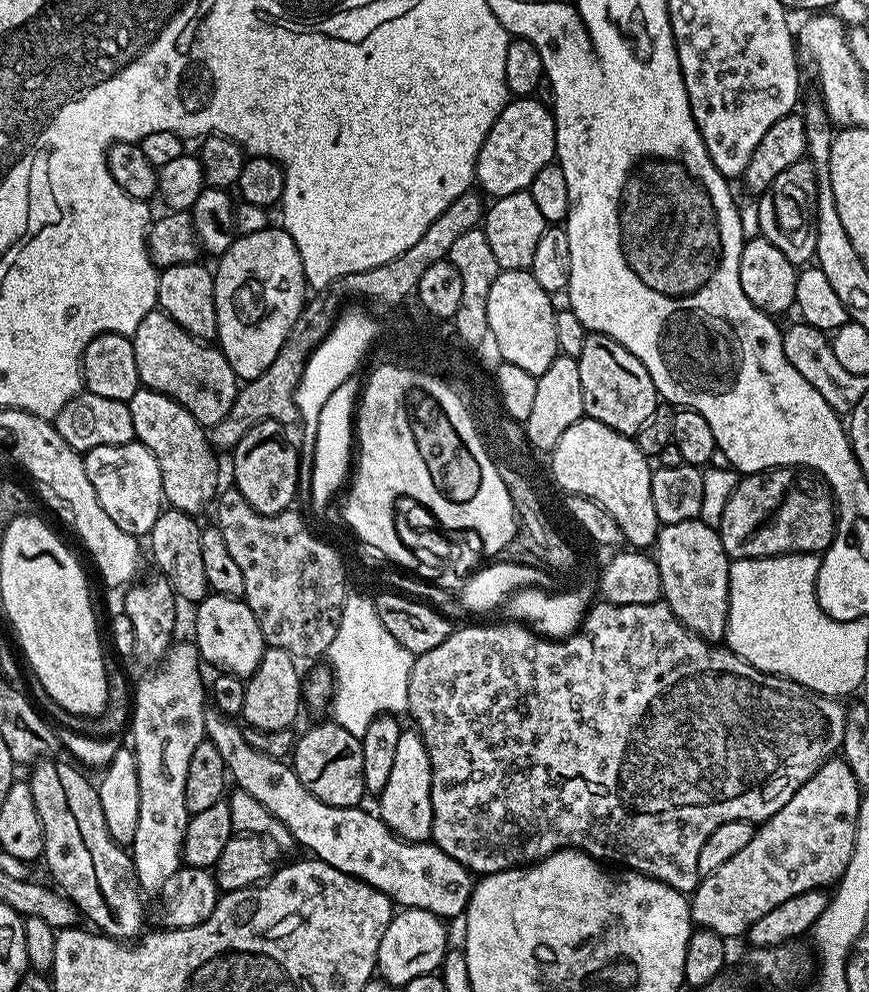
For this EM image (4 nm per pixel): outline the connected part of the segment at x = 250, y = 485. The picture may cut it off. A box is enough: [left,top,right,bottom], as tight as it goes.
[230,420,300,516]

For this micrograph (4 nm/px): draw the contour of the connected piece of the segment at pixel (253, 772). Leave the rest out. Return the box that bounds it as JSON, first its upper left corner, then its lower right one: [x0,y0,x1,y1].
[205,711,473,918]

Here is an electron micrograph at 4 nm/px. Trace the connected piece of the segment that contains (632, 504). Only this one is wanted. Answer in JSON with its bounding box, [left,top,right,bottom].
[550,418,662,550]

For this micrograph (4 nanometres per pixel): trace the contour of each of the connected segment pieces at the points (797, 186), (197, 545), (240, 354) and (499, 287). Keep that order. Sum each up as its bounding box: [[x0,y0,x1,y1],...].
[[758,159,816,266],[146,506,210,606],[214,226,306,382],[486,270,558,376]]

